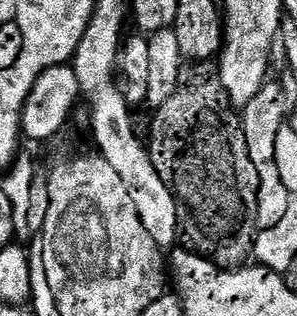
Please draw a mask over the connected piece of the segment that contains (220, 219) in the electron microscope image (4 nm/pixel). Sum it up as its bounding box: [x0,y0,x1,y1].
[147,62,259,270]

